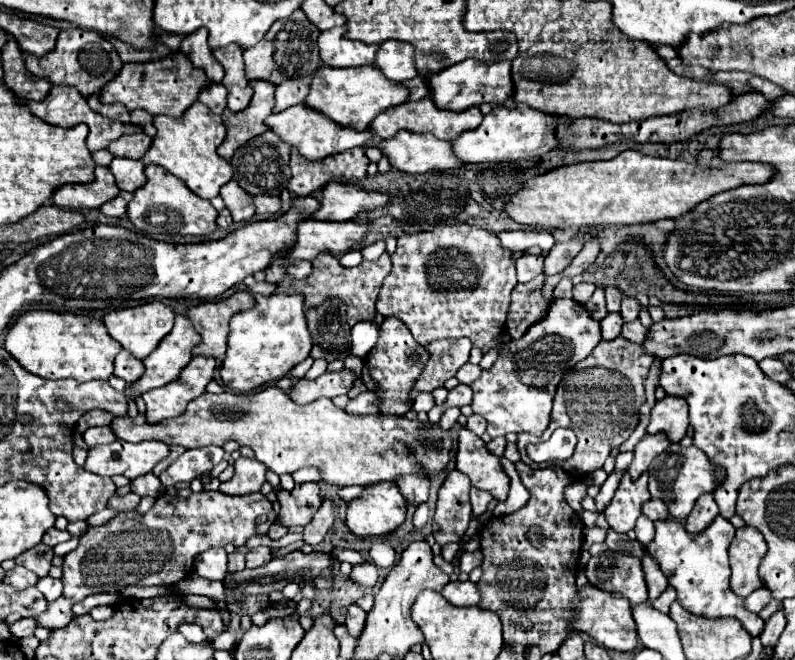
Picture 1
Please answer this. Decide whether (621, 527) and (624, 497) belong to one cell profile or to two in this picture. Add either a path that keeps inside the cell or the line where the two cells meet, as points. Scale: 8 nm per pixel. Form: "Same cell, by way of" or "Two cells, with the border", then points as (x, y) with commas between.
Same cell, by way of (624, 526)

